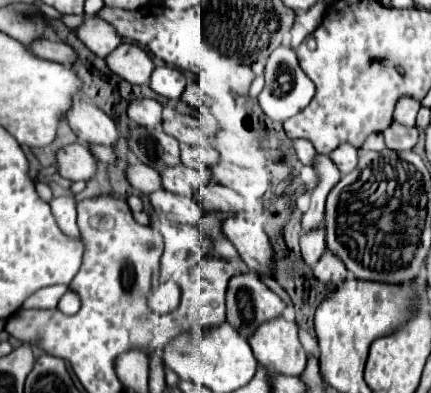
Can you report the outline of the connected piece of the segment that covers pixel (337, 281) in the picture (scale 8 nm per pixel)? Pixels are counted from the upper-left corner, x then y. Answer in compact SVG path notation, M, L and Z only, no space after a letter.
M326 250L322 260L318 260L318 264L314 266L314 278L322 284L340 286L346 278L350 278L350 274L346 272L346 266L332 252Z

